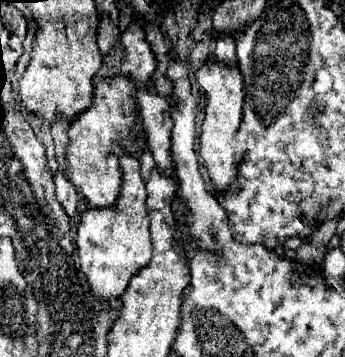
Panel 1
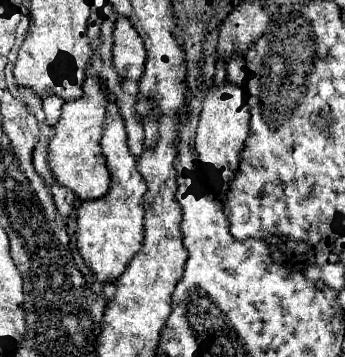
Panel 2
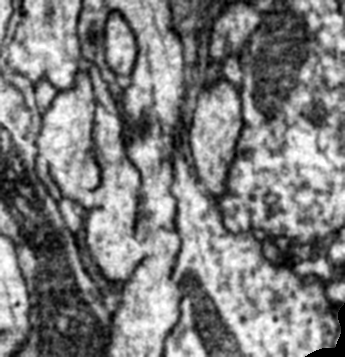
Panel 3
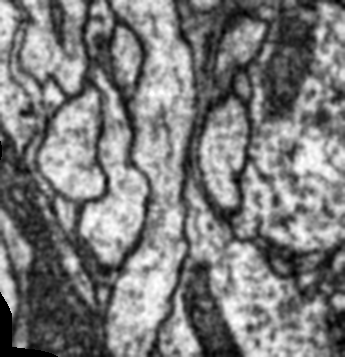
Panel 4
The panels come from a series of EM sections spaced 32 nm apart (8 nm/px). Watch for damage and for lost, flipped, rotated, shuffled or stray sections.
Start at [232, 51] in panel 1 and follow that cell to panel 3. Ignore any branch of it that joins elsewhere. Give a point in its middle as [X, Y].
[232, 70]

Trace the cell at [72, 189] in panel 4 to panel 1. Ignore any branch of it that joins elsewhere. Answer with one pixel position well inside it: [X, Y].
[90, 163]

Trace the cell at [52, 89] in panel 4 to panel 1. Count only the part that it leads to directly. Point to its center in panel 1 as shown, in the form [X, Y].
[59, 129]

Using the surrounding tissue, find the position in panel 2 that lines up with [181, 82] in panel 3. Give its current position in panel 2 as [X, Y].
[188, 90]

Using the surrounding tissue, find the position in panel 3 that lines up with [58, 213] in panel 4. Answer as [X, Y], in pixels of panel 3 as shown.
[65, 221]

